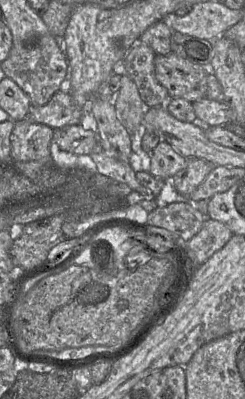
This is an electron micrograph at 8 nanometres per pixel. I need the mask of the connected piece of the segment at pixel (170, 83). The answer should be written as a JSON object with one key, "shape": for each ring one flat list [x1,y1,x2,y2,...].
{"shape":[[171,52,155,56,154,73,157,81,167,89,169,99,183,98,193,103,205,98,209,68,203,65]]}

